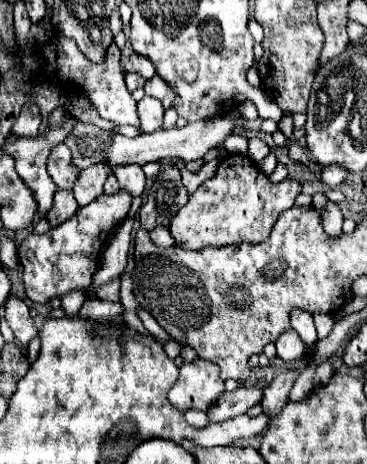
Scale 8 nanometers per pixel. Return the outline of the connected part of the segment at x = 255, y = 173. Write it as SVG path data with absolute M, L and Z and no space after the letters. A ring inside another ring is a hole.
M228 154L220 160L216 174L202 182L202 186L190 196L188 204L170 220L170 232L176 244L186 250L200 250L204 246L238 246L244 242L260 244L272 232L280 212L288 210L300 192L300 180L286 178L282 182L272 182L250 156Z

